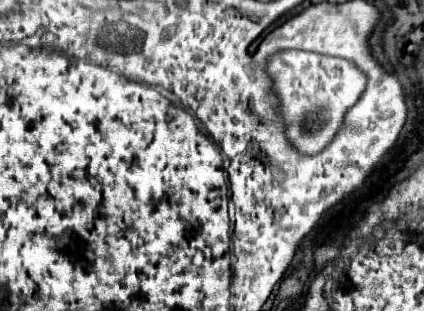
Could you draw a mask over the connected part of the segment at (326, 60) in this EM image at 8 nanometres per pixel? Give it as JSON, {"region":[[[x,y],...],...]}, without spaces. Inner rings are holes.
{"region":[[[279,50],[267,58],[267,76],[279,98],[279,118],[285,124],[287,140],[299,154],[319,154],[327,140],[337,134],[337,122],[343,122],[347,110],[361,98],[367,88],[367,76],[351,60],[333,58],[315,52]]]}

